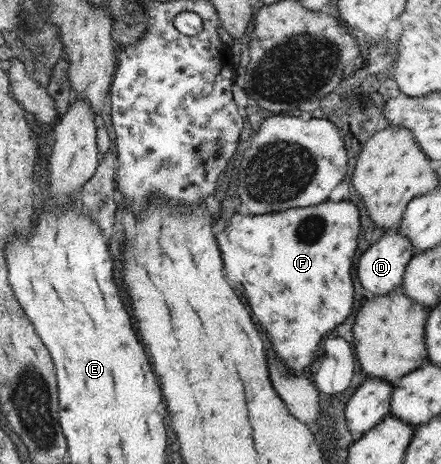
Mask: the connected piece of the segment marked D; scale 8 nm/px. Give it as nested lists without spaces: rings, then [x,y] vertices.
[[[396,228],[387,231],[356,262],[356,276],[361,286],[374,297],[401,286],[404,269],[413,256],[413,248],[406,240]]]

